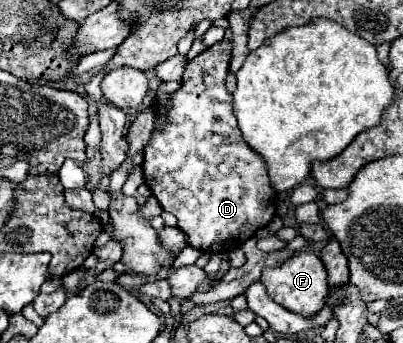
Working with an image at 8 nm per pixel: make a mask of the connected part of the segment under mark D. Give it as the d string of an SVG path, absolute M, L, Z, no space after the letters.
M222 39L188 61L182 85L170 95L166 119L162 119L160 127L154 129L152 139L144 149L142 163L146 185L160 201L162 209L178 219L178 229L186 233L192 247L200 251L204 249L208 253L230 251L248 239L248 199L276 199L276 191L266 181L264 159L244 141L238 121L232 113L232 95L224 87L230 57L232 41Z

